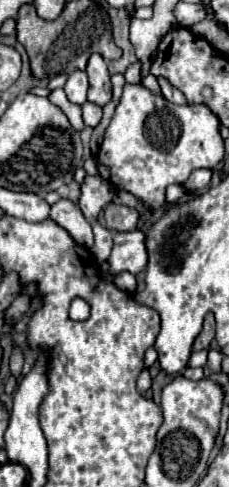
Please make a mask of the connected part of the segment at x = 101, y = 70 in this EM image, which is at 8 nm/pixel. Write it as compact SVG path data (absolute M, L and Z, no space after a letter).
M93 53L89 57L85 73L89 75L89 101L97 105L105 105L111 101L111 79L107 71L107 63L99 53Z

